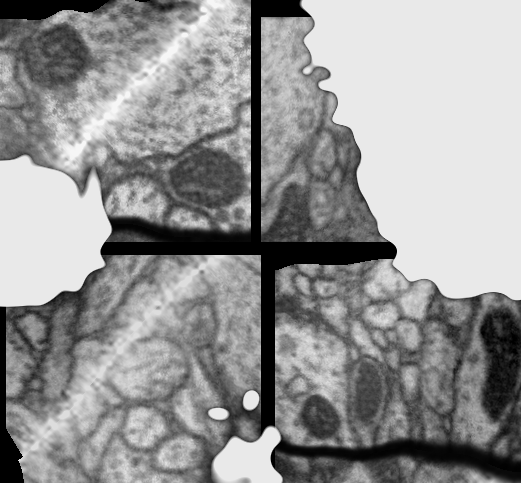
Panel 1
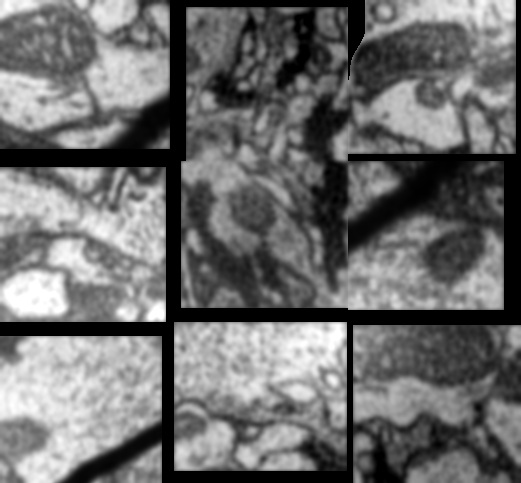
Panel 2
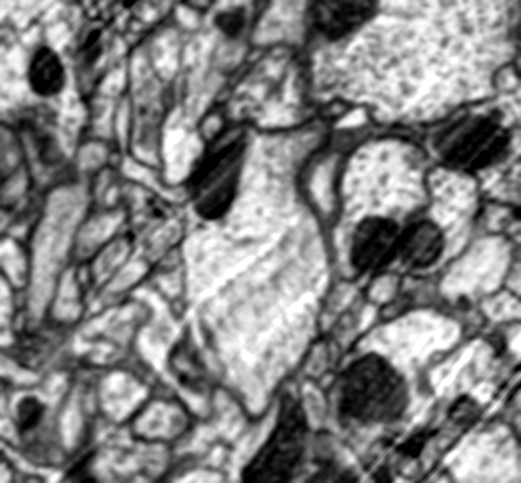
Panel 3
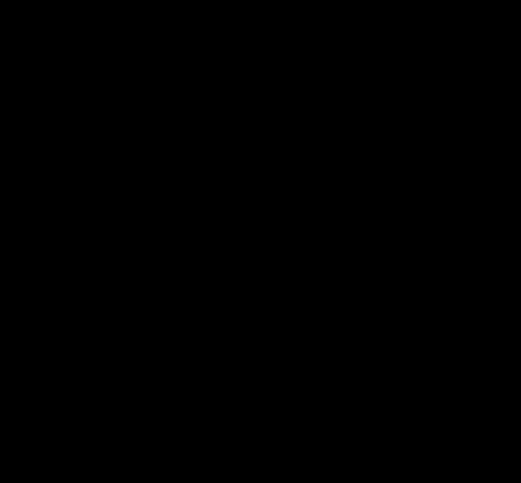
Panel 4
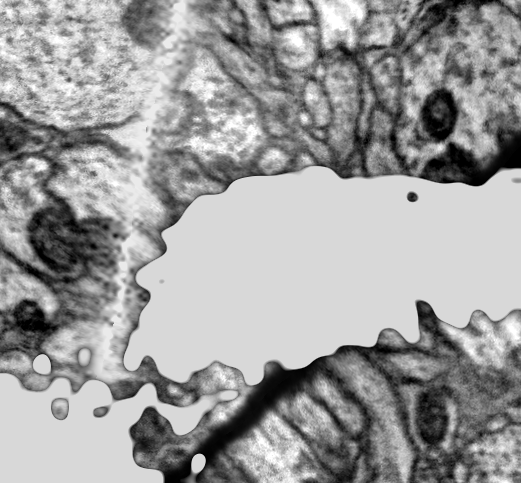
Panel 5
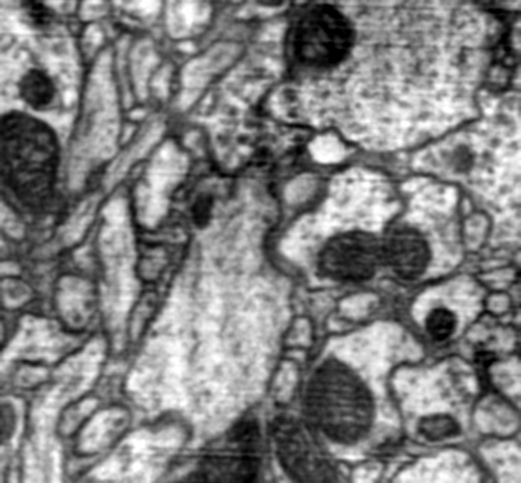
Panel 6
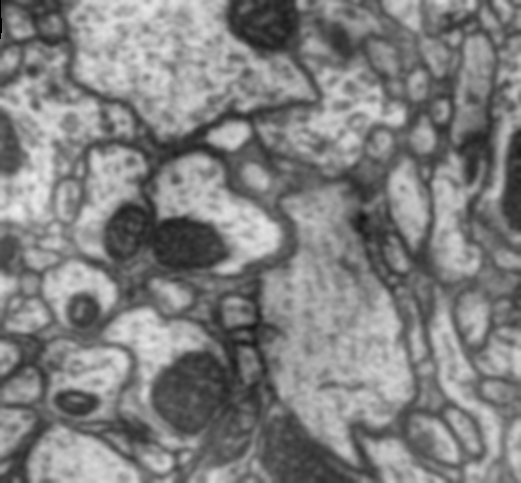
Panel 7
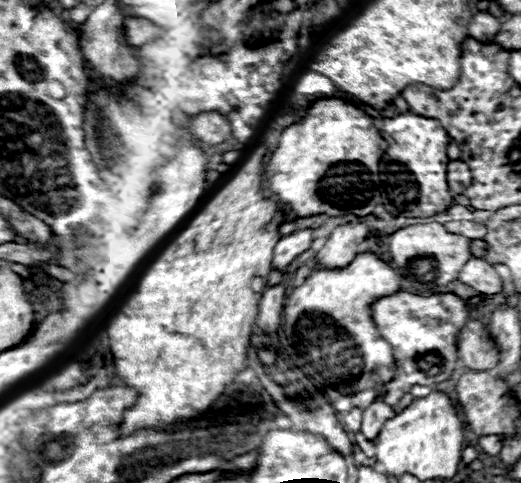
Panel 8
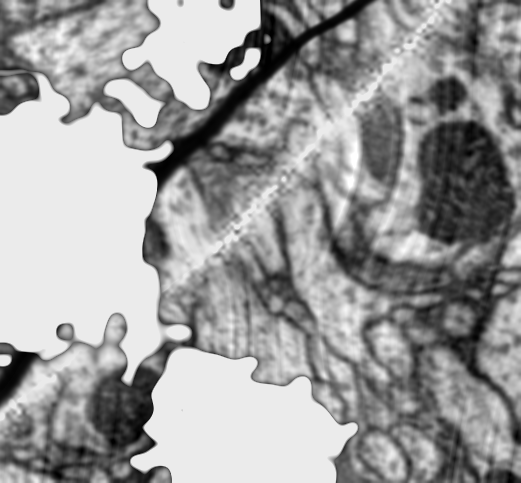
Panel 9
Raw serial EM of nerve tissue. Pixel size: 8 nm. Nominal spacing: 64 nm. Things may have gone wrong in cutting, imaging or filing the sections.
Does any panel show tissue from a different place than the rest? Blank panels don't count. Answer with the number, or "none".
2

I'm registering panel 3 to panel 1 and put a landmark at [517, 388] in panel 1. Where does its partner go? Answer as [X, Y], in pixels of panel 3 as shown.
[239, 66]

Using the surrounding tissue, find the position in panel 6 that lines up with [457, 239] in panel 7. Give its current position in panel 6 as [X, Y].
[98, 238]

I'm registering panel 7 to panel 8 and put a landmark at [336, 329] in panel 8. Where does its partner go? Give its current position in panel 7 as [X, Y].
[175, 378]

